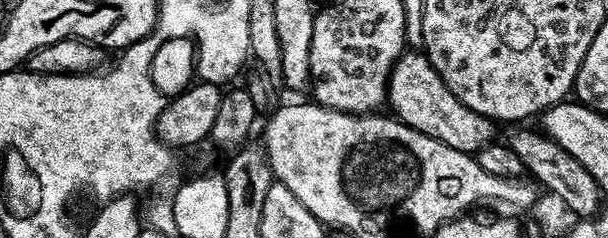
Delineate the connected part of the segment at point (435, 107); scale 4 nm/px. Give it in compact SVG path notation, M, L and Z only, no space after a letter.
M405 50L392 64L386 80L386 103L389 108L392 106L391 114L401 123L450 145L450 149L475 153L493 142L493 120L462 105L462 101L458 101L443 83L428 56L419 50Z

